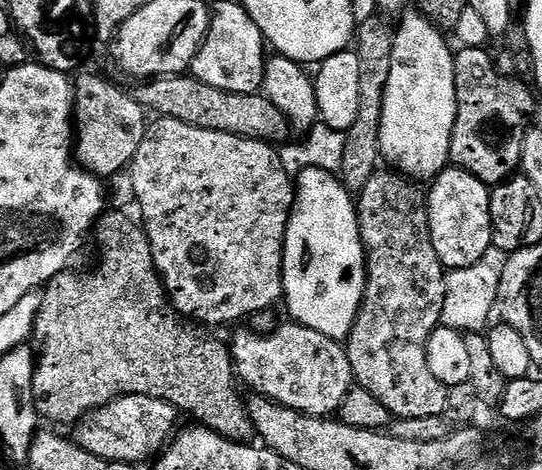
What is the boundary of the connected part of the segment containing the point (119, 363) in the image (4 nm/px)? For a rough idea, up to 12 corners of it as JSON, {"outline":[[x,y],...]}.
{"outline":[[146,231],[41,290],[30,395],[73,426],[148,395],[246,443],[230,350],[190,329]]}

